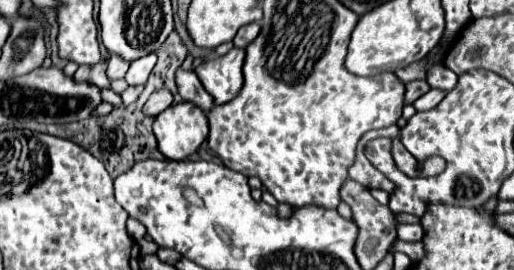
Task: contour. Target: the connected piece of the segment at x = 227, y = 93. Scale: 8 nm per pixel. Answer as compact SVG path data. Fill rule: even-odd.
M233 48L225 56L203 60L203 64L195 68L197 78L201 80L203 88L213 96L215 104L225 104L239 94L243 86L243 60L245 50Z

